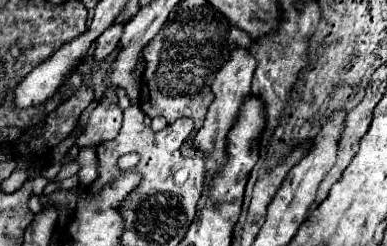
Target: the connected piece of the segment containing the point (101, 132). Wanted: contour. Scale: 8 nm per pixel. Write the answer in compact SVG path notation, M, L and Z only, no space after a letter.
M108 86L90 114L88 128L76 138L76 146L100 144L102 140L114 138L122 126L122 110L118 106L118 92L114 86Z

